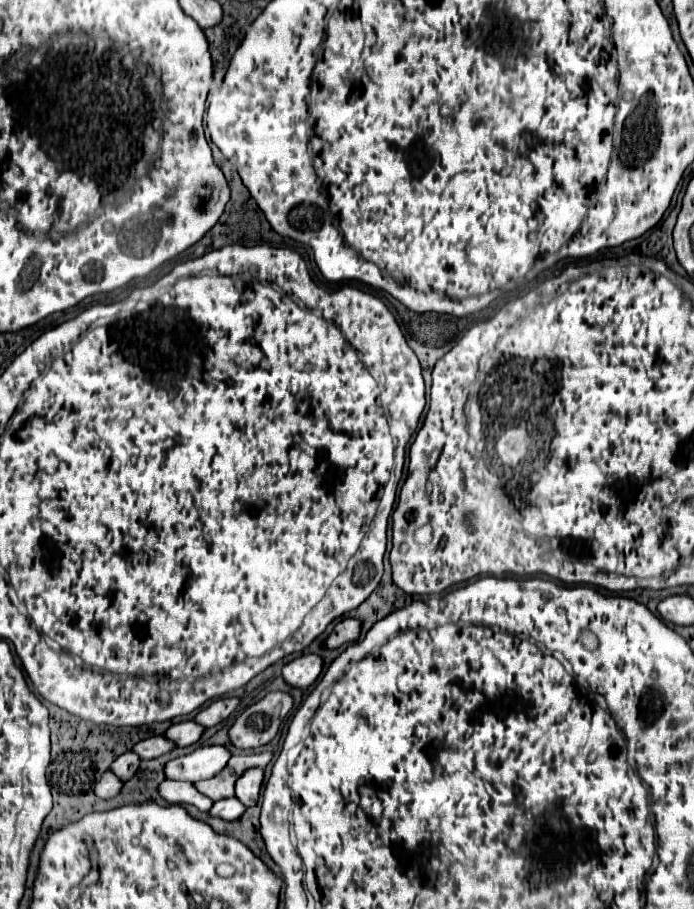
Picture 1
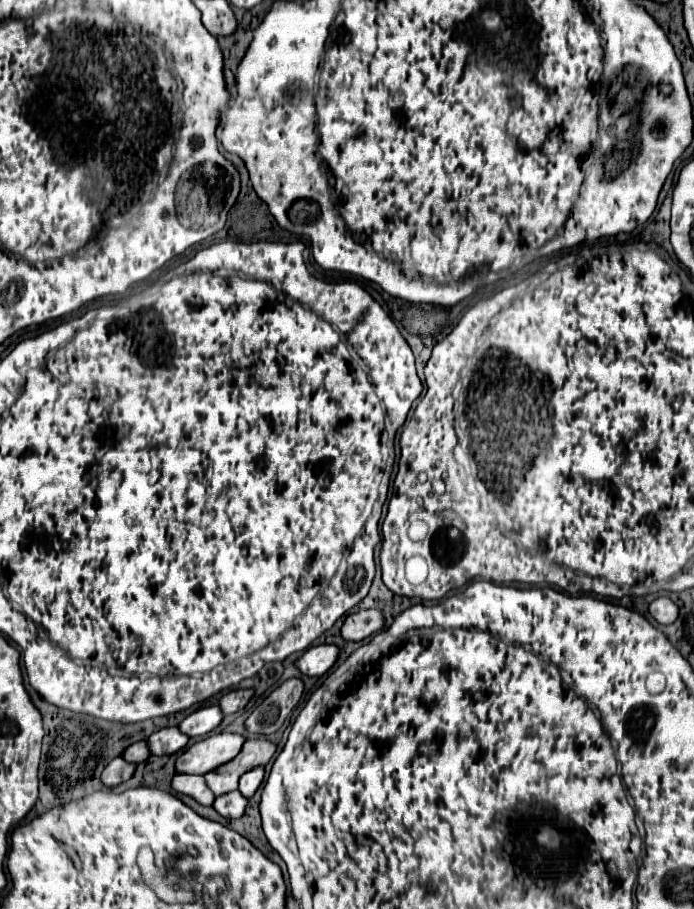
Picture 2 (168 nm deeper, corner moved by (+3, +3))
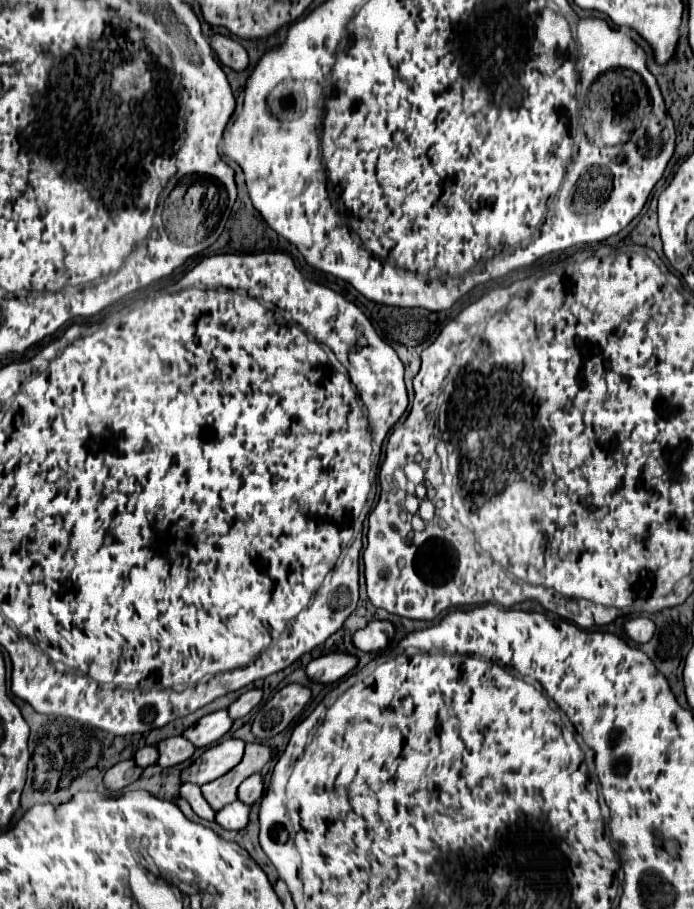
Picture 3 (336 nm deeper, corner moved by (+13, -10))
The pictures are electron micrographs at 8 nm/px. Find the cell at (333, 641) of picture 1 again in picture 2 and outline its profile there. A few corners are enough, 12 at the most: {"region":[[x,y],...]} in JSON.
{"region":[[364,609],[348,615],[342,637],[364,641],[382,631],[384,613]]}

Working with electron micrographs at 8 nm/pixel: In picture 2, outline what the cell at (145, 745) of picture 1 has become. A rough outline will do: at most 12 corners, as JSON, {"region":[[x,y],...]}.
{"region":[[178,727],[152,733],[152,755],[174,755],[188,745]]}

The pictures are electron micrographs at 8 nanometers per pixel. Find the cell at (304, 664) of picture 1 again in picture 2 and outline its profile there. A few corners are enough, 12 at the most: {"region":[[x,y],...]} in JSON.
{"region":[[316,645],[304,651],[296,667],[304,675],[320,677],[332,669],[340,649]]}

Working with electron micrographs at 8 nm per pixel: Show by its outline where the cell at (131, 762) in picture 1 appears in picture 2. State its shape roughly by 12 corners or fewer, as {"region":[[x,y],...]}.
{"region":[[146,741],[130,745],[122,757],[142,763],[150,757]]}

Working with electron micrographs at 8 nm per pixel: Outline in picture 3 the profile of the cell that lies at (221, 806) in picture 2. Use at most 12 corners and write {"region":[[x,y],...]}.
{"region":[[232,802],[216,812],[224,830],[240,830],[248,824],[250,806]]}

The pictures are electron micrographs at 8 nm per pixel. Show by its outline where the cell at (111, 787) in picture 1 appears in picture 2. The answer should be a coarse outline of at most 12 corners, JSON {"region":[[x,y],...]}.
{"region":[[116,757],[102,771],[106,787],[128,781],[136,763]]}

